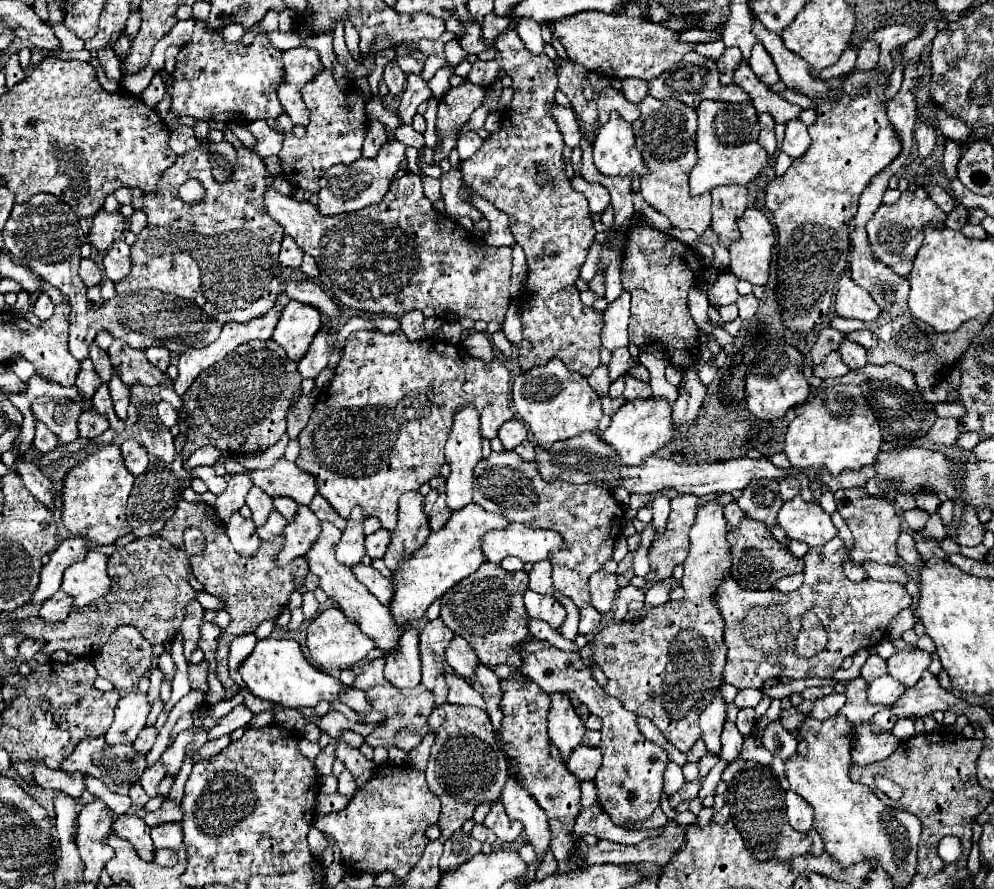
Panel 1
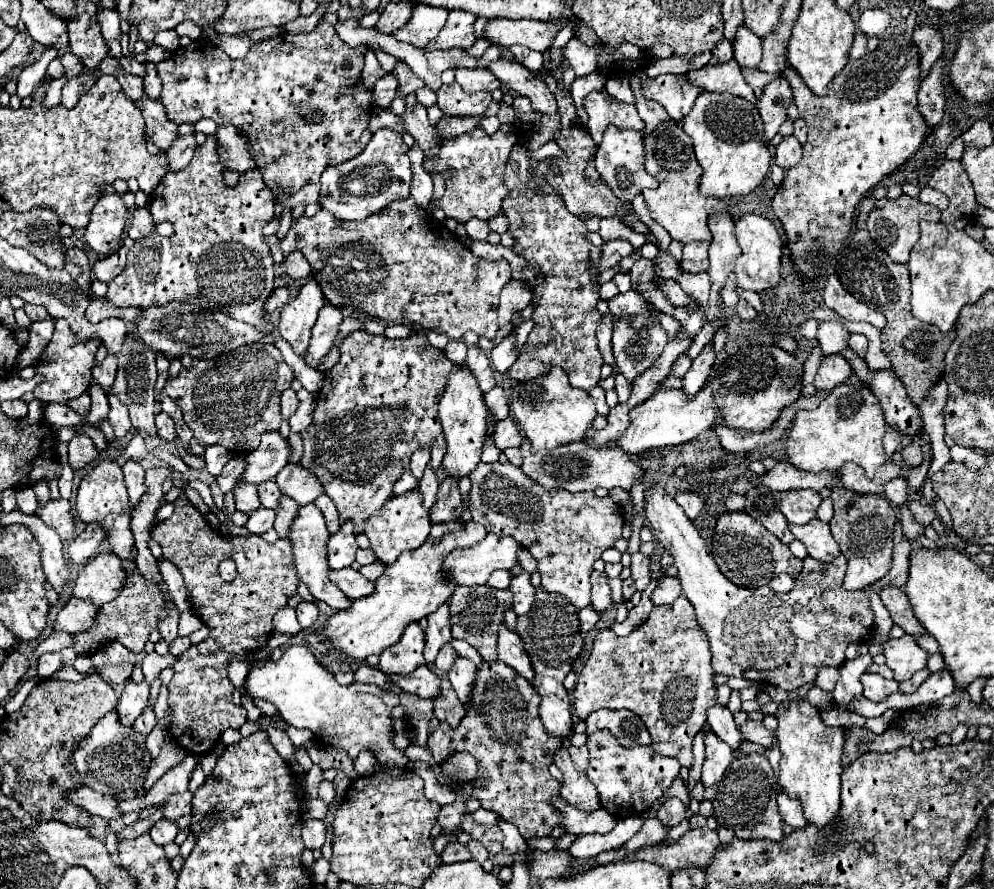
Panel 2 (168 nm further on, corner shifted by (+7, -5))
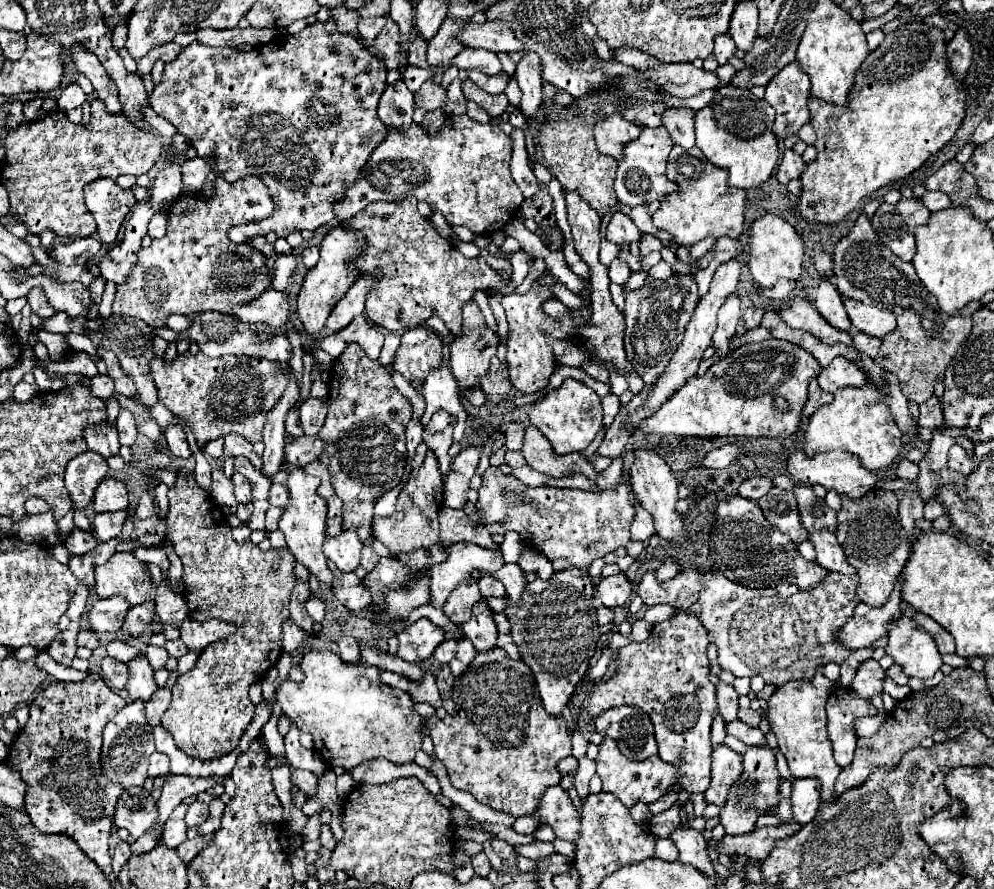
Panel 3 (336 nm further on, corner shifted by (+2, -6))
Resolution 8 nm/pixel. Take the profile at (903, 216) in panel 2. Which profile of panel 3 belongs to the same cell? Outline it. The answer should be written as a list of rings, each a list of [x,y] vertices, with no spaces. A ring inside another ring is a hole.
[[[901,199],[897,205],[881,203],[877,213],[871,219],[871,225],[879,233],[879,239],[903,261],[911,261],[915,255],[913,231],[917,225],[923,225],[929,217],[929,211],[921,199]]]

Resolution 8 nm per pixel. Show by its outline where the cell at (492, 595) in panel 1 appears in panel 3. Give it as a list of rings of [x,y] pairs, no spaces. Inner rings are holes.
[[[481,597],[473,605],[473,615],[467,623],[461,625],[463,635],[473,643],[479,653],[491,651],[497,647],[497,625],[493,621],[493,611],[487,605],[487,599]]]

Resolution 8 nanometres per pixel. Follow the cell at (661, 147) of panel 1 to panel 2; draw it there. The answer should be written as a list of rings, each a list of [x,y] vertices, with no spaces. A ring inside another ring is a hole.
[[[668,124],[652,134],[646,134],[646,170],[660,182],[656,190],[648,190],[644,194],[652,218],[660,226],[664,226],[664,230],[674,240],[682,244],[694,240],[710,242],[712,234],[708,230],[708,218],[712,214],[726,212],[730,202],[726,198],[706,198],[698,194],[698,180],[702,176],[702,166],[694,156],[692,138],[684,134],[680,124]]]

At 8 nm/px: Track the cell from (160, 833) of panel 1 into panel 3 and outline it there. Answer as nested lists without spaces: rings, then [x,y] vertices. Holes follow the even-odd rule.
[[[179,805],[179,807],[171,813],[171,817],[167,819],[167,823],[165,823],[163,843],[165,843],[167,847],[171,847],[171,849],[175,849],[179,843],[183,843],[183,841],[187,839],[187,837],[185,837],[187,825],[185,825],[185,821],[183,821],[185,811],[187,811],[187,805]]]

